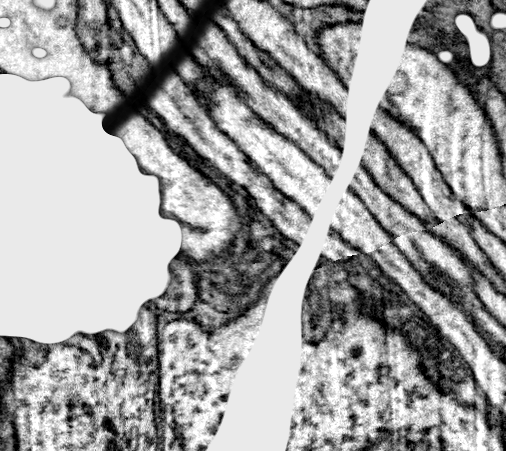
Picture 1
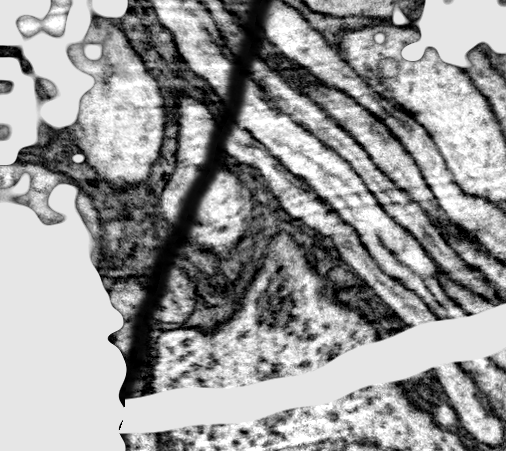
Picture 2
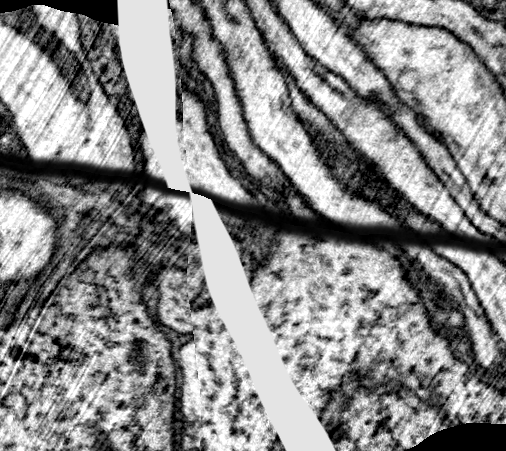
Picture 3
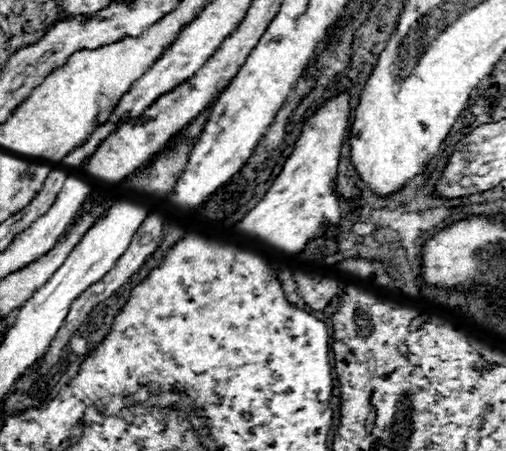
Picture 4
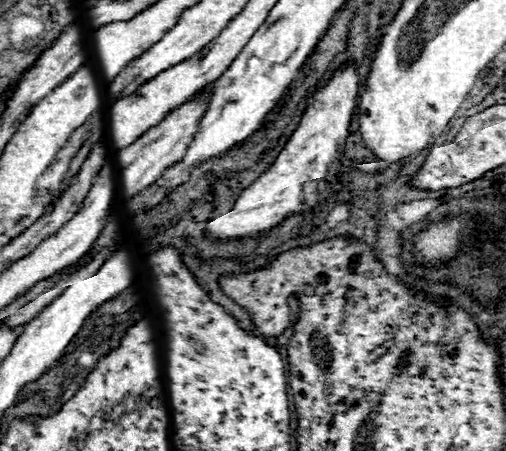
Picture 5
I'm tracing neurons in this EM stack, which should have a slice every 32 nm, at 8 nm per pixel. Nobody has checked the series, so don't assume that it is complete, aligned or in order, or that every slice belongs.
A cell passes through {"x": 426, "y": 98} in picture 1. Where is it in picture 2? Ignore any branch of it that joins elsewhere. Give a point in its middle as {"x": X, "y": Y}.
{"x": 429, "y": 88}

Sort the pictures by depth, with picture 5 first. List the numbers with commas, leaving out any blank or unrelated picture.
5, 4, 3, 2, 1

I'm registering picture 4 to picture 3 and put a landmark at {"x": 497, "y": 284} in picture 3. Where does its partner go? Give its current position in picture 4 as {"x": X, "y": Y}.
{"x": 40, "y": 311}

